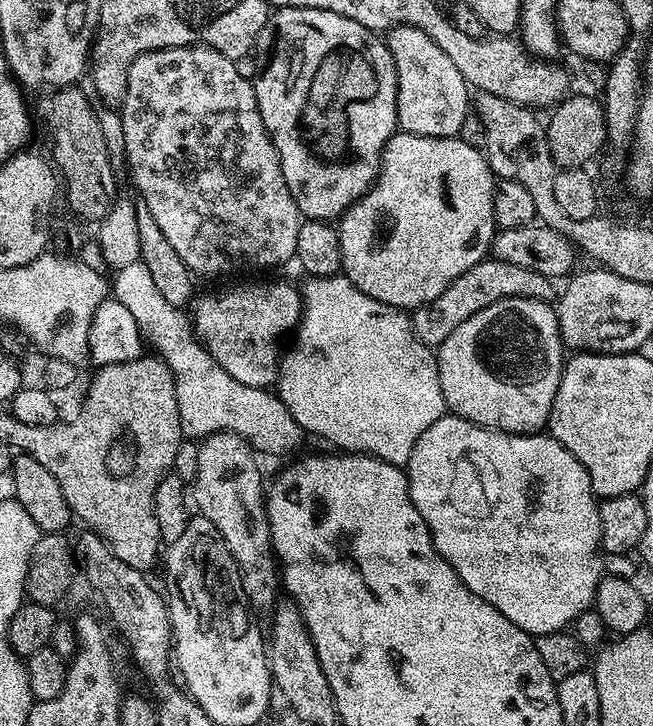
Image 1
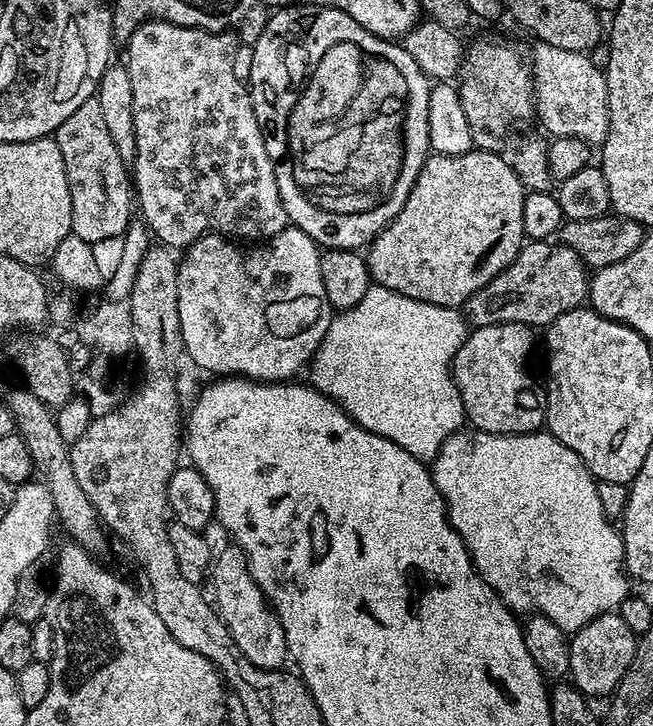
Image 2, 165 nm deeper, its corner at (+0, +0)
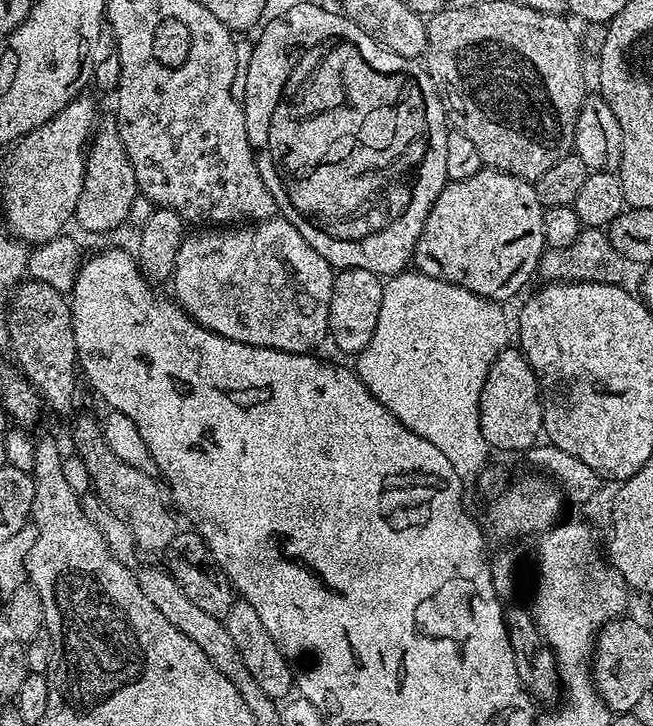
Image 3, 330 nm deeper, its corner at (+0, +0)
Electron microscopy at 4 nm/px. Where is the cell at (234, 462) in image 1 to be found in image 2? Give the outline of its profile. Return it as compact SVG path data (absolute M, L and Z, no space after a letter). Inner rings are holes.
M227 547L221 552L219 549L218 555L210 565L211 603L222 618L226 630L230 630L230 638L250 663L259 668L283 669L284 660L286 664L289 659L286 634L272 611L272 605L264 597L263 590L258 586L258 582L254 582L248 569L246 554L241 548Z

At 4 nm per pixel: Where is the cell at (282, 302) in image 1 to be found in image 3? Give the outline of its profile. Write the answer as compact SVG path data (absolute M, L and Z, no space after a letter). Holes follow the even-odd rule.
M273 218L248 222L243 226L208 226L203 230L189 231L185 235L182 246L178 246L178 258L172 271L170 287L176 291L174 293L176 303L188 313L191 320L197 320L202 327L208 328L222 338L230 338L234 342L242 342L255 348L311 353L328 336L328 311L330 310L333 275L332 265L326 262L326 258L322 258L322 254L318 254L318 250L314 250L314 246L310 246L310 242L306 242L306 238L302 238L302 234L298 234L298 230L294 230L294 226L289 220Z

